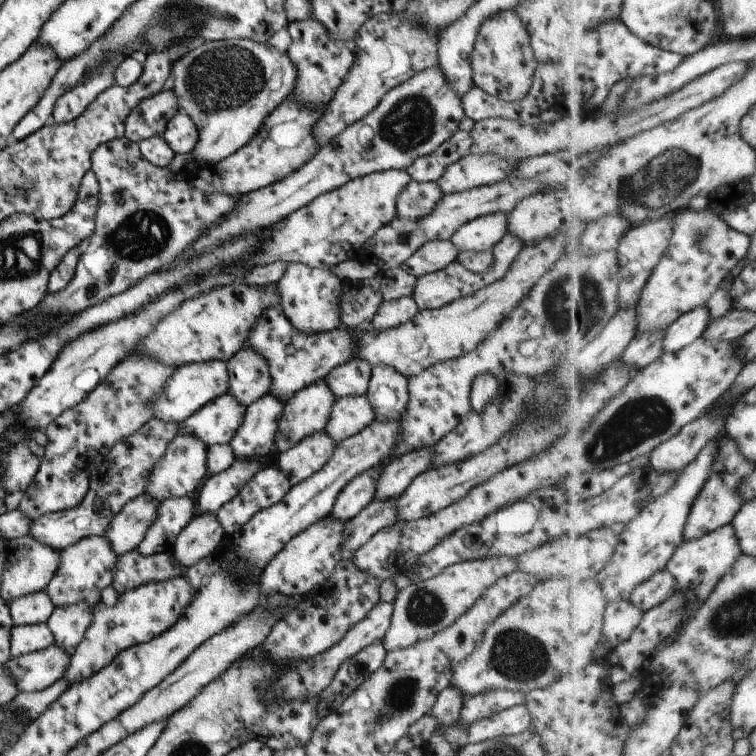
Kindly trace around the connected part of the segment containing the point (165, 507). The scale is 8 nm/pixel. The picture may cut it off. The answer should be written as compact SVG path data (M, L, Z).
M194 496L170 497L158 507L158 516L152 521L137 548L144 555L173 554L176 537L197 514Z

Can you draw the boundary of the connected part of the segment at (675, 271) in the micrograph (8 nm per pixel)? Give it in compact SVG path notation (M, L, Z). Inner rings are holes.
M709 207L708 210L694 210L686 208L671 216L674 223L672 246L664 259L654 271L652 278L646 285L640 304L640 329L641 332L668 328L680 320L687 312L695 308L707 306L710 299L717 293L717 289L724 286L726 276L734 270L749 255L753 244L753 237L732 228L718 212Z

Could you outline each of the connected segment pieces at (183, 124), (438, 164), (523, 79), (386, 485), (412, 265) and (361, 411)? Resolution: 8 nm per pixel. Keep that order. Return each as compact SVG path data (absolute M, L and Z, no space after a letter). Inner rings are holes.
M178 111L170 119L162 136L176 155L185 155L192 152L198 142L198 128L189 116Z
M458 129L430 156L414 160L406 172L418 182L436 182L451 164L471 154L472 143L470 133Z
M502 10L482 22L471 54L471 69L473 84L491 97L509 103L520 102L528 96L537 72L537 60L528 31L518 13Z
M434 446L392 458L382 469L374 500L388 500L400 496L416 476L434 468L432 458L434 458Z
M432 240L423 244L406 262L402 262L402 270L417 279L425 274L446 268L458 258L459 250L448 240Z
M367 394L337 397L332 406L325 432L328 432L328 436L337 445L344 439L362 432L375 420L376 414L374 414L374 408Z

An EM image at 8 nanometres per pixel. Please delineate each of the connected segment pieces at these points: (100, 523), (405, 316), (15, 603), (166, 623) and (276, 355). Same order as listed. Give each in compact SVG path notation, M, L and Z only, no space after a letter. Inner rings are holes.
M153 418L140 427L140 430L118 442L103 461L104 473L92 476L88 492L75 509L62 510L34 519L30 524L28 536L42 544L48 544L54 550L64 550L83 538L94 535L105 535L110 522L132 499L142 495L146 490L150 474L155 464L165 455L168 444L178 436L178 422L166 422Z
M402 297L390 302L382 301L378 312L371 320L371 324L376 330L388 330L396 328L408 320L412 320L420 312L413 297Z
M45 590L14 598L9 603L13 626L46 623L54 609L54 602Z
M185 576L170 578L166 582L151 582L137 589L124 592L114 606L106 606L99 601L94 608L94 616L90 628L86 629L84 638L76 646L70 658L70 666L66 668L63 678L72 685L92 676L95 672L108 666L121 652L127 648L146 643L168 628L172 628L186 606L190 604L194 590Z
M275 304L266 308L254 322L254 328L250 330L244 347L254 348L260 356L264 356L272 380L269 392L280 402L286 403L298 390L324 379L333 368L355 358L358 352L358 338L354 336L356 329L340 326L322 334L304 334L290 324L286 314L282 312L281 304Z

